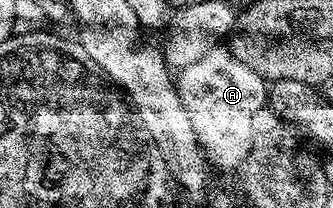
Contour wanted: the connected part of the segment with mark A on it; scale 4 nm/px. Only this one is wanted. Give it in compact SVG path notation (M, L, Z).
M217 47L206 51L202 59L190 63L190 67L179 70L175 78L178 95L181 97L182 107L190 115L194 131L200 142L200 148L208 156L209 162L220 169L232 169L244 164L244 157L250 151L252 142L252 128L254 127L254 115L258 115L260 109L265 108L268 100L269 86L258 75L258 71L250 71L246 63L234 59L234 55L227 47Z

